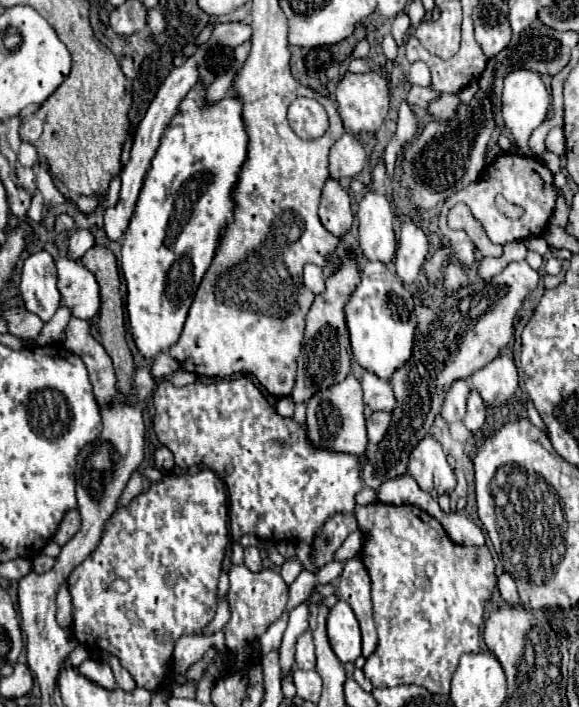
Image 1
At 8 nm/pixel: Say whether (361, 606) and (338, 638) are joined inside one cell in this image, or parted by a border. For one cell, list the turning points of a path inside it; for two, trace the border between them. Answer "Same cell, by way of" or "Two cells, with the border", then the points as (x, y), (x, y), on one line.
Two cells, with the border (338, 598), (345, 600), (357, 617), (362, 636), (362, 655)

